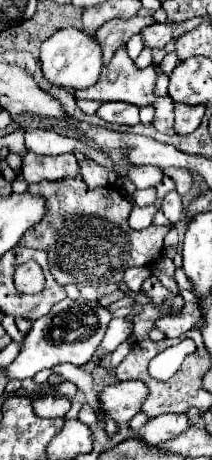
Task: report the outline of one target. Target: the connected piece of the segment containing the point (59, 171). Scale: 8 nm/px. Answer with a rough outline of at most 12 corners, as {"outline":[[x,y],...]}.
{"outline":[[24,154],[28,184],[80,176],[74,154]]}

